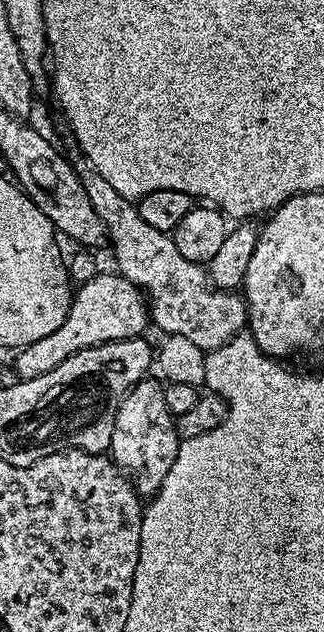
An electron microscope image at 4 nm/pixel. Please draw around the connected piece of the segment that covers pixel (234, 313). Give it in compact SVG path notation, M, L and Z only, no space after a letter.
M87 161L75 163L76 173L82 180L82 188L86 188L86 196L90 196L90 204L94 204L94 212L102 216L102 222L108 233L107 241L112 242L112 254L116 257L115 269L126 280L130 280L142 291L149 307L150 322L161 330L161 335L186 336L186 340L198 344L205 352L222 348L236 334L245 329L248 320L248 303L239 293L230 290L217 290L212 284L209 271L201 263L186 260L182 252L174 244L171 234L158 232L151 224L142 220L137 203L133 199L122 196L102 175L93 170Z

